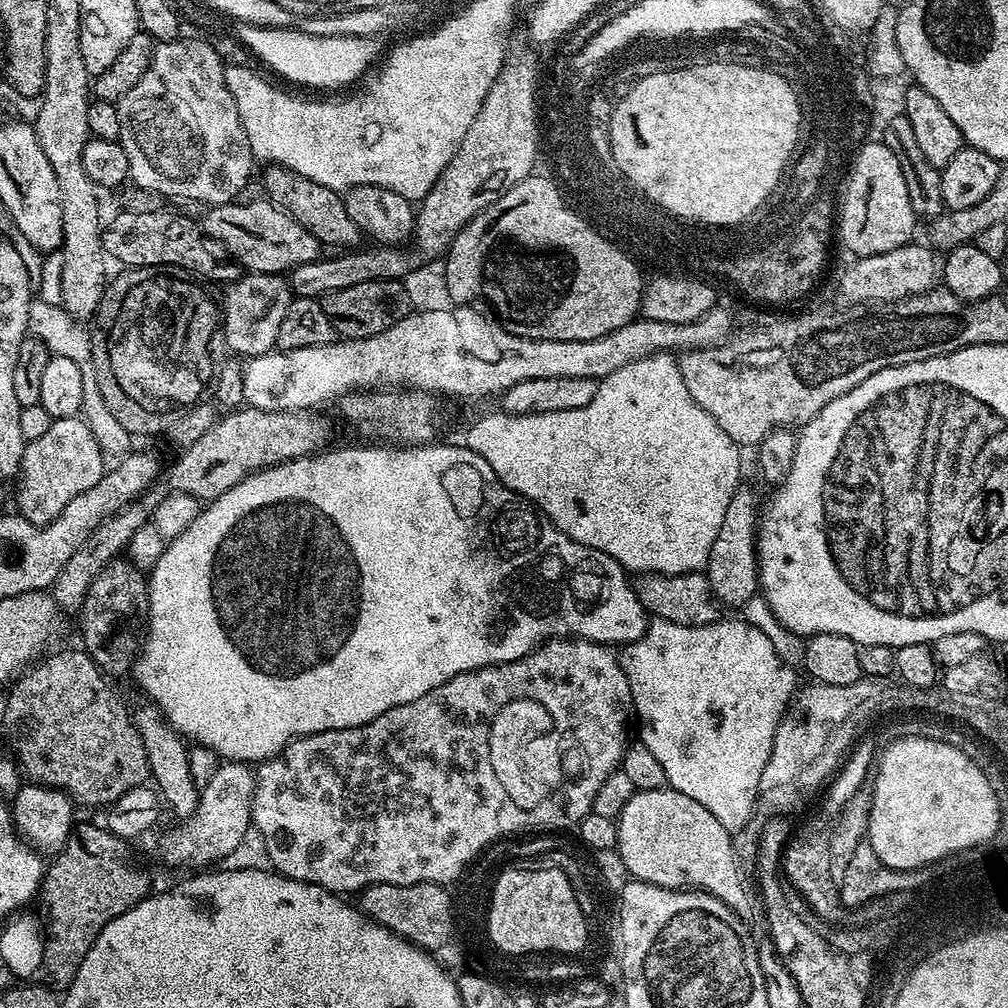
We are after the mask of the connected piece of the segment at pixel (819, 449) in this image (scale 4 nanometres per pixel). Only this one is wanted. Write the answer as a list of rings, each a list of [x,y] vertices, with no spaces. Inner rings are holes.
[[[892,368],[870,374],[866,382],[834,398],[834,402],[803,425],[798,432],[790,474],[775,485],[772,501],[765,508],[763,505],[758,516],[759,591],[782,626],[803,638],[840,632],[857,642],[892,648],[892,620],[896,620],[896,616],[884,616],[884,612],[876,612],[872,604],[864,604],[856,592],[848,592],[848,584],[836,576],[834,566],[820,568],[824,527],[820,520],[820,476],[824,476],[824,468],[832,464],[836,444],[840,444],[844,428],[852,424],[852,412],[868,408],[868,404],[872,404],[876,396],[884,396],[884,392],[892,392]]]

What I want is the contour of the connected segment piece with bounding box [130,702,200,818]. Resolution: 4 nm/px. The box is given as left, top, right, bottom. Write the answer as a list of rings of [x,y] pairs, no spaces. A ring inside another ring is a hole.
[[[143,702],[137,708],[131,709],[130,715],[138,734],[142,738],[142,746],[146,750],[148,759],[148,771],[163,803],[172,807],[172,812],[180,818],[191,818],[200,801],[200,789],[196,787],[194,768],[188,761],[188,748],[185,737],[181,736],[168,722],[168,717],[158,705],[151,702]]]

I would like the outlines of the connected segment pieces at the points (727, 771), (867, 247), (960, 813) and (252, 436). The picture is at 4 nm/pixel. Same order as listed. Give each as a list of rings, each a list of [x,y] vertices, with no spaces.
[[[718,618],[715,622],[702,626],[678,626],[674,622],[653,619],[649,623],[648,629],[642,634],[642,638],[638,638],[633,644],[623,645],[619,658],[626,678],[630,682],[635,719],[637,721],[640,719],[639,739],[646,746],[650,746],[650,750],[654,753],[654,758],[658,758],[662,770],[666,770],[667,787],[686,794],[686,798],[694,798],[694,802],[698,802],[706,810],[710,810],[710,813],[718,818],[718,822],[728,832],[738,834],[747,826],[748,819],[752,816],[752,807],[757,807],[759,779],[762,778],[762,770],[770,756],[776,728],[779,726],[781,718],[784,717],[784,711],[791,704],[798,686],[798,683],[796,684],[798,676],[795,670],[781,662],[772,642],[764,636],[763,632],[742,618],[737,618],[737,620]]]
[[[883,142],[861,143],[855,156],[844,205],[838,208],[838,240],[840,236],[841,242],[856,258],[898,250],[915,237],[912,235],[918,225],[918,218],[910,206],[906,178],[902,178],[902,166],[898,166],[898,158]]]
[[[927,736],[902,737],[885,748],[874,768],[873,808],[866,835],[884,866],[899,871],[926,867],[995,836],[1000,827],[999,806],[977,761],[962,749]]]
[[[247,406],[229,411],[221,415],[198,442],[187,445],[169,468],[167,465],[167,487],[174,492],[190,494],[201,502],[211,502],[261,468],[319,453],[327,449],[332,440],[332,424],[320,414],[316,410],[271,412]]]

